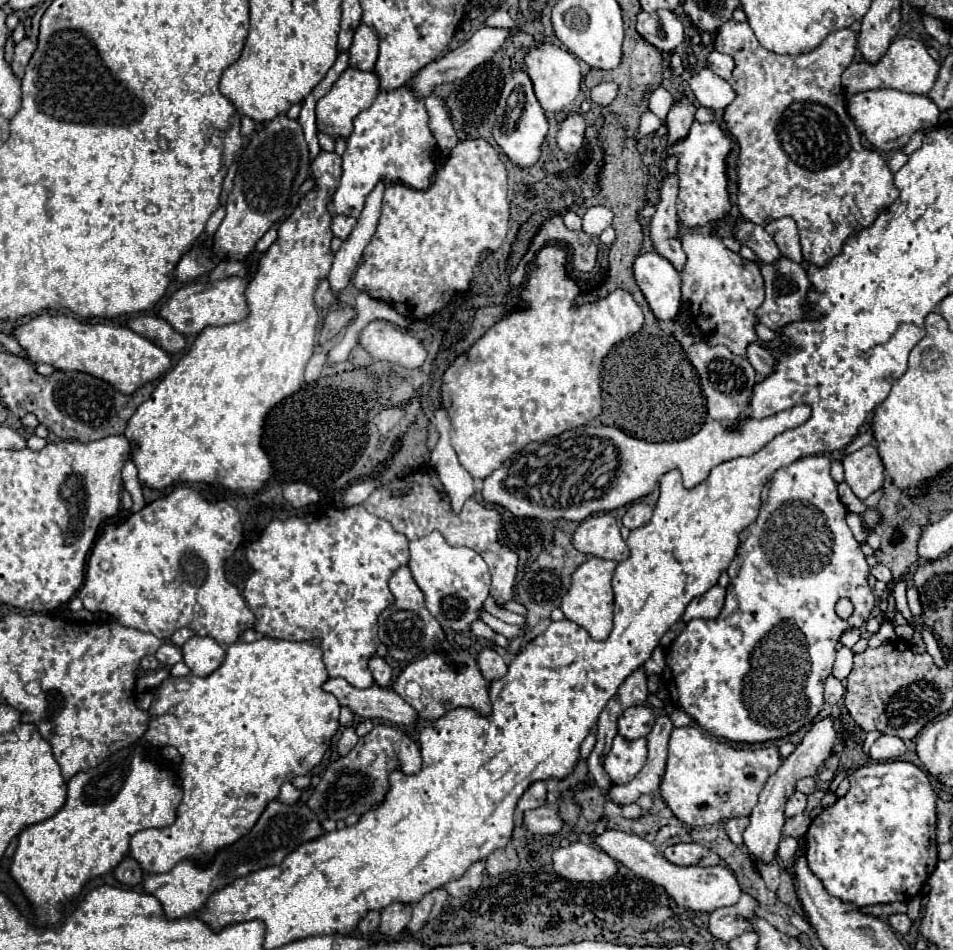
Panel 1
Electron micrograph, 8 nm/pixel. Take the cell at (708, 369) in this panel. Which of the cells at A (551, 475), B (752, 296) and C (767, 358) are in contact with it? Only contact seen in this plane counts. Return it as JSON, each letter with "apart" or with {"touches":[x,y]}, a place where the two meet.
{"A":{"touches":[726,421]},"B":{"touches":[725,346]},"C":{"touches":[752,367]}}

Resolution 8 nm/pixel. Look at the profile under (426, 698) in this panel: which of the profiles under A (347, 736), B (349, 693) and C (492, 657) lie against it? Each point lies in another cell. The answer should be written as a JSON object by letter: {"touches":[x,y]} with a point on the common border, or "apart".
{"A":"apart","B":{"touches":[407,702]},"C":{"touches":[480,671]}}

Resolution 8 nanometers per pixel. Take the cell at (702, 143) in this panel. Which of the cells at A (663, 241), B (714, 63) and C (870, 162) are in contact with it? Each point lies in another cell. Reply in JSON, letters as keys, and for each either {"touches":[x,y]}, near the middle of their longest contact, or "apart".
{"A":{"touches":[678,186]},"B":"apart","C":{"touches":[727,133]}}

